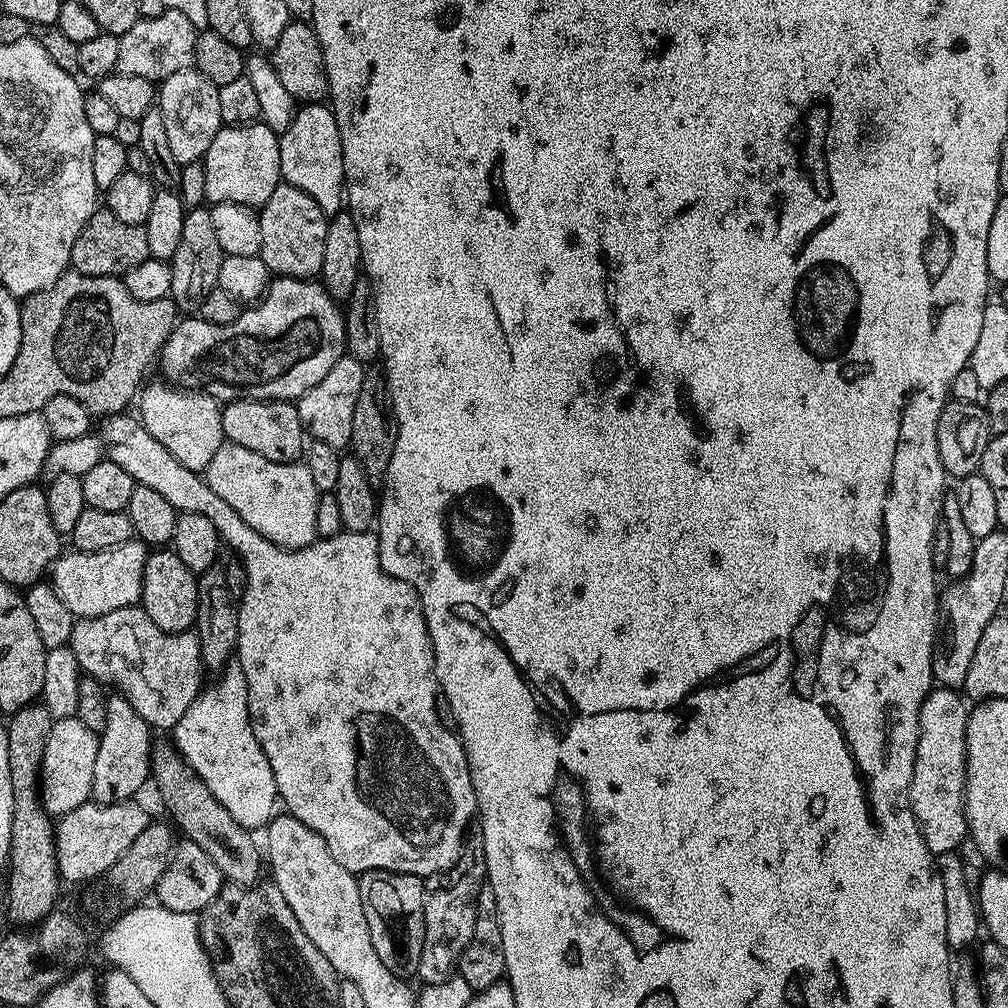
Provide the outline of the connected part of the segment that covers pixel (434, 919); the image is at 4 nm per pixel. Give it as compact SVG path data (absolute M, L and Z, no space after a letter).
M480 850L465 851L454 866L424 880L424 945L418 973L424 984L444 984L457 971L462 950L474 934L478 894L485 887L484 854Z

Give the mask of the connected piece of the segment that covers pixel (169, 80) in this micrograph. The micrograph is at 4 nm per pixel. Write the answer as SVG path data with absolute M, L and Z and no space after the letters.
M195 67L178 70L178 74L170 74L158 84L158 107L162 114L162 126L166 126L166 138L170 142L170 151L182 166L203 161L206 150L210 150L210 142L220 132L222 113L218 107L218 88L210 83Z

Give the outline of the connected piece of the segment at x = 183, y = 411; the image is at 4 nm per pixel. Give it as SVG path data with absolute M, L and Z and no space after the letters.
M171 383L143 385L138 396L138 419L182 466L203 473L214 454L226 443L222 430L221 401L215 400L204 390L193 390L183 386L173 386Z

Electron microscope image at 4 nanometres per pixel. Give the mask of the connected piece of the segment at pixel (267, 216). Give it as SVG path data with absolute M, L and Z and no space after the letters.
M282 182L274 190L274 194L266 198L258 215L262 226L262 246L259 256L262 262L266 262L269 273L299 280L319 277L322 257L326 251L329 217L319 208L318 203L302 189Z

